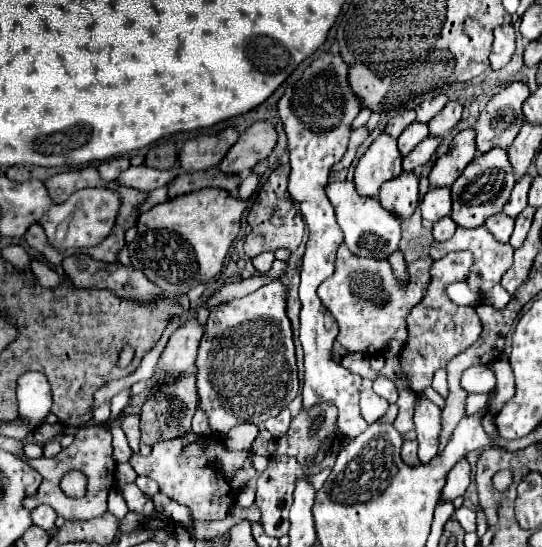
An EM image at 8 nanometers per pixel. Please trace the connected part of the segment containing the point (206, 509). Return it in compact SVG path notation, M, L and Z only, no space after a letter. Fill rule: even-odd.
M188 432L180 438L172 438L172 440L164 440L152 446L150 456L140 456L134 454L130 458L130 466L136 470L136 474L148 476L150 480L158 482L160 492L170 496L172 500L186 504L192 510L194 520L222 520L228 516L232 504L234 504L234 490L230 488L232 482L236 482L236 494L240 492L240 488L244 488L254 476L256 476L256 468L252 464L252 452L250 450L242 450L242 452L230 452L222 438L202 438L194 432ZM188 444L204 444L206 450L200 456L194 458L182 458L182 448ZM218 456L224 456L224 464L218 462Z

